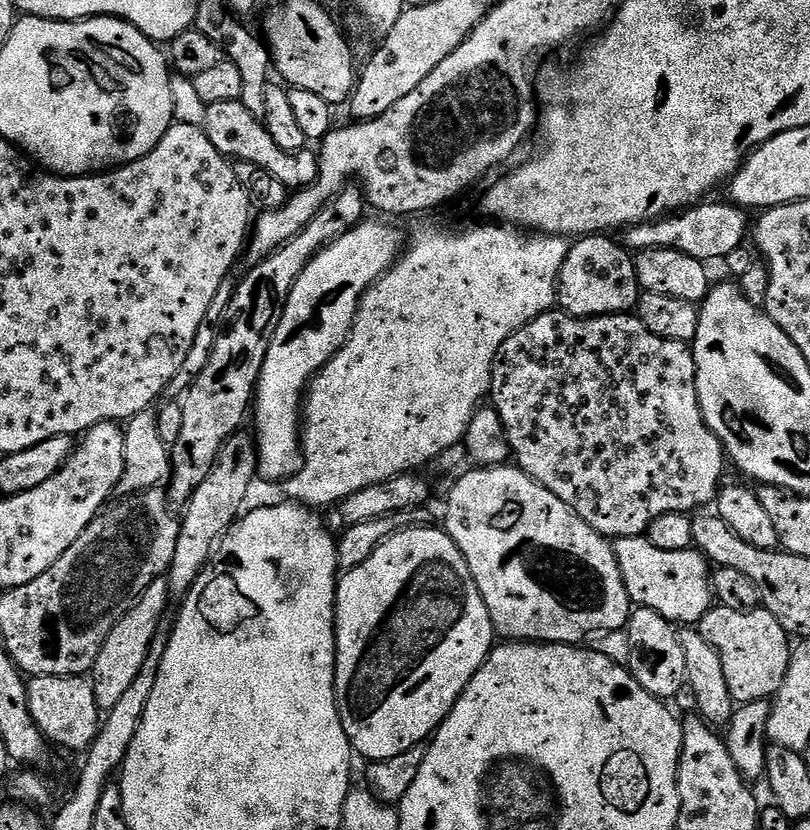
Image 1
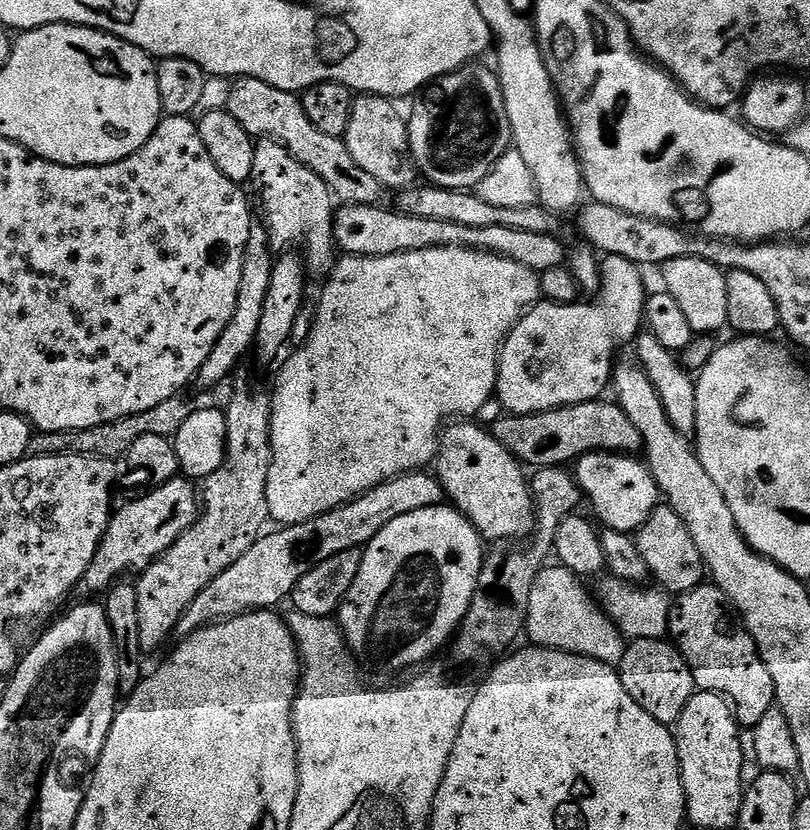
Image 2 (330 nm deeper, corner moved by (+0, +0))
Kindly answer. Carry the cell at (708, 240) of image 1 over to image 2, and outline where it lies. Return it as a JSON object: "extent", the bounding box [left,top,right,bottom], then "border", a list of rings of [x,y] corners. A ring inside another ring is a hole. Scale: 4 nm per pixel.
{"extent":[332,203,566,274],"border":[[[341,203],[332,217],[337,249],[349,256],[393,256],[427,248],[474,248],[510,258],[537,274],[566,264],[564,244],[555,235],[530,233],[510,226],[458,226],[455,222],[438,222],[434,218],[414,218],[407,212],[391,212],[384,207]]]}

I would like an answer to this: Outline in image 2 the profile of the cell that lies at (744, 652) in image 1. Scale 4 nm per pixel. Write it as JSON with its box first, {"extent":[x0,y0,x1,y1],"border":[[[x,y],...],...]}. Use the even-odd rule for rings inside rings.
{"extent":[668,582,774,729],"border":[[[705,582],[694,590],[679,593],[668,609],[668,636],[690,666],[697,689],[701,692],[717,692],[729,701],[736,713],[736,723],[741,729],[754,729],[766,713],[774,708],[774,678],[770,678],[770,670],[766,670],[766,662],[762,662],[754,638],[744,629],[743,620],[736,615],[720,588]]]}

